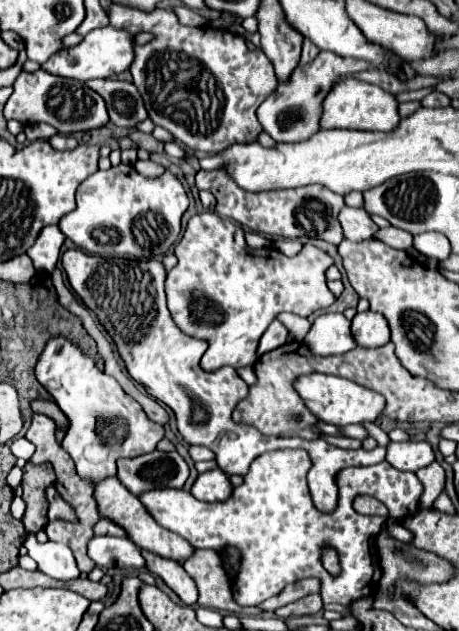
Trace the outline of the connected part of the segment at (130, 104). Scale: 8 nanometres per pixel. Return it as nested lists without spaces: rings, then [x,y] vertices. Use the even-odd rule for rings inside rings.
[[[90,79],[86,81],[86,85],[104,97],[112,123],[120,127],[136,127],[138,121],[144,121],[148,117],[142,97],[136,91],[134,83],[112,79]]]

